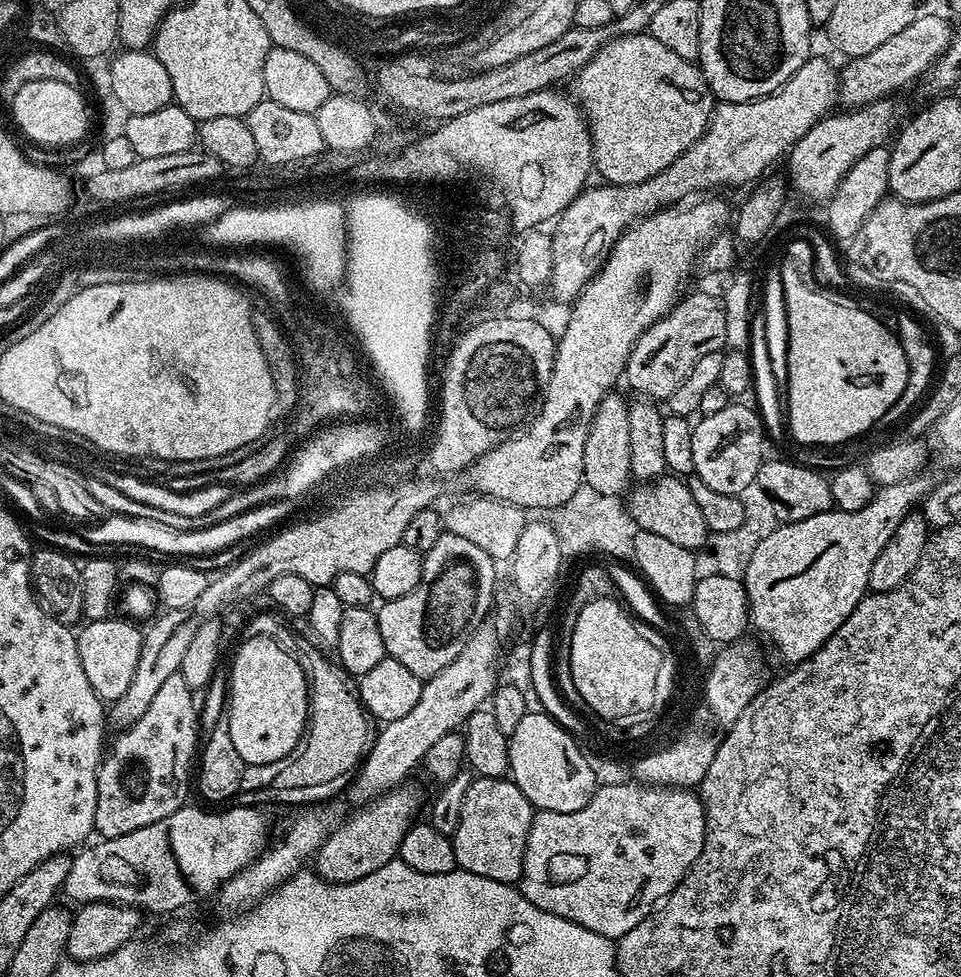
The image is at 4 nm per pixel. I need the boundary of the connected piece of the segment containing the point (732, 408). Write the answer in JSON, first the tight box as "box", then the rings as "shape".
{"box":[692,402,766,497],"shape":[[[729,402],[718,414],[700,416],[692,430],[694,466],[692,472],[718,494],[743,497],[748,487],[756,484],[758,470],[764,465],[766,429],[759,411],[742,402]]]}

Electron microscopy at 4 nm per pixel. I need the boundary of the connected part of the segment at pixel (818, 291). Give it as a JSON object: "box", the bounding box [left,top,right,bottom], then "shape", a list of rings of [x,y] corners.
{"box":[780,268,907,444],"shape":[[[792,268],[792,272],[788,272],[788,276],[780,276],[782,284],[788,284],[788,292],[786,294],[786,322],[790,330],[790,342],[788,343],[788,380],[786,383],[786,428],[792,436],[800,444],[840,444],[843,440],[852,440],[855,436],[863,434],[867,428],[876,428],[880,423],[880,419],[896,402],[907,384],[907,360],[903,353],[902,346],[897,340],[897,333],[891,332],[882,326],[880,321],[871,312],[867,312],[855,300],[850,297],[843,296],[840,292],[831,292],[828,288],[823,288],[823,283],[817,279],[814,283],[808,284],[808,280],[800,280],[800,276],[796,276],[796,268]]]}

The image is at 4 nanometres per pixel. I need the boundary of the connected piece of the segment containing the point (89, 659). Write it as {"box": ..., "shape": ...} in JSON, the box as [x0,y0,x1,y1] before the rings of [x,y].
{"box":[76,619,143,702],"shape":[[[89,619],[88,625],[85,623],[79,629],[76,637],[78,658],[82,662],[82,670],[86,670],[86,679],[89,680],[90,686],[96,691],[97,696],[105,702],[120,700],[122,694],[126,694],[126,690],[130,690],[134,670],[138,670],[138,658],[142,654],[143,631],[139,627],[136,629],[135,623],[124,620]]]}

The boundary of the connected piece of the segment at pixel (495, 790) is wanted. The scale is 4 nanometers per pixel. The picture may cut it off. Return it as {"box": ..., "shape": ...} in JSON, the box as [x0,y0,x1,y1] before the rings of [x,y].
{"box":[451,778,534,885],"shape":[[[511,778],[473,779],[462,799],[461,818],[451,836],[457,869],[490,878],[494,882],[515,885],[522,874],[526,838],[534,809]]]}

